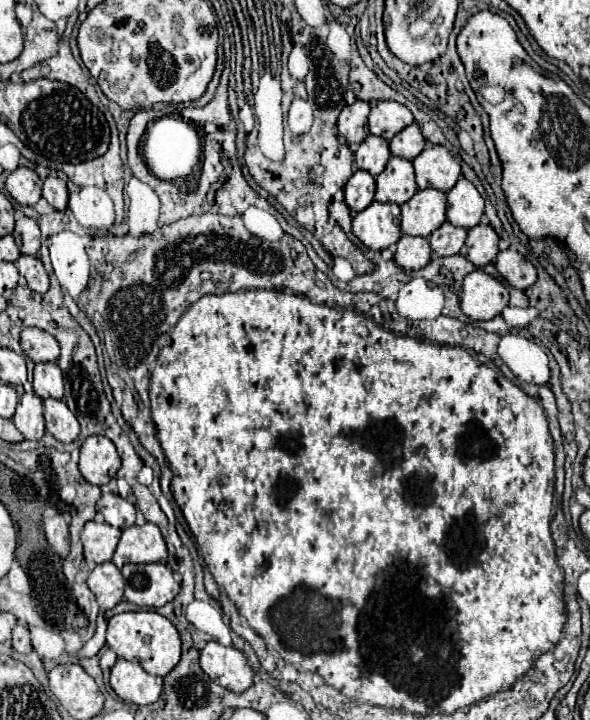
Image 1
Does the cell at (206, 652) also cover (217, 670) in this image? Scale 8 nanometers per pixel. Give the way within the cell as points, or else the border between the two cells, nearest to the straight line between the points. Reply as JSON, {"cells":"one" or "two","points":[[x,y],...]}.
{"cells":"one","points":[[216,653]]}

